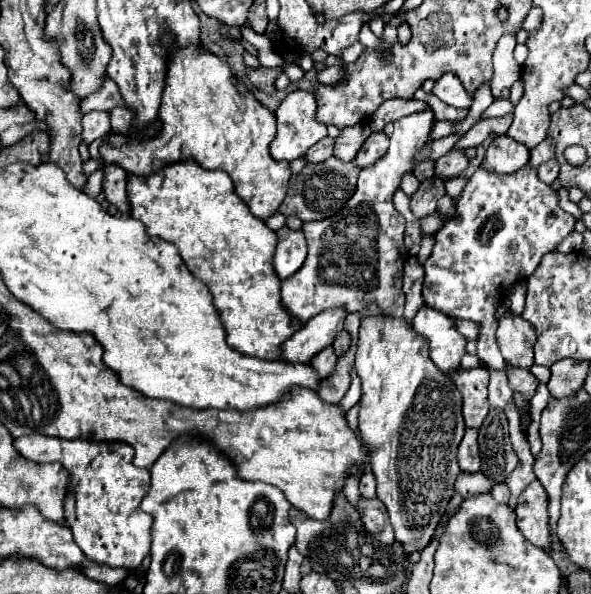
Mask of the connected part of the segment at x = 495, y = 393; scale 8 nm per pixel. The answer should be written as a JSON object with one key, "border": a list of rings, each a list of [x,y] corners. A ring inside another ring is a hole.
{"border":[[[482,364],[482,368],[486,368],[488,374],[490,374],[490,386],[488,386],[490,406],[498,408],[498,410],[504,410],[506,402],[512,402],[512,392],[510,392],[510,386],[508,386],[506,372],[494,370],[494,368],[486,366],[486,364]]]}

